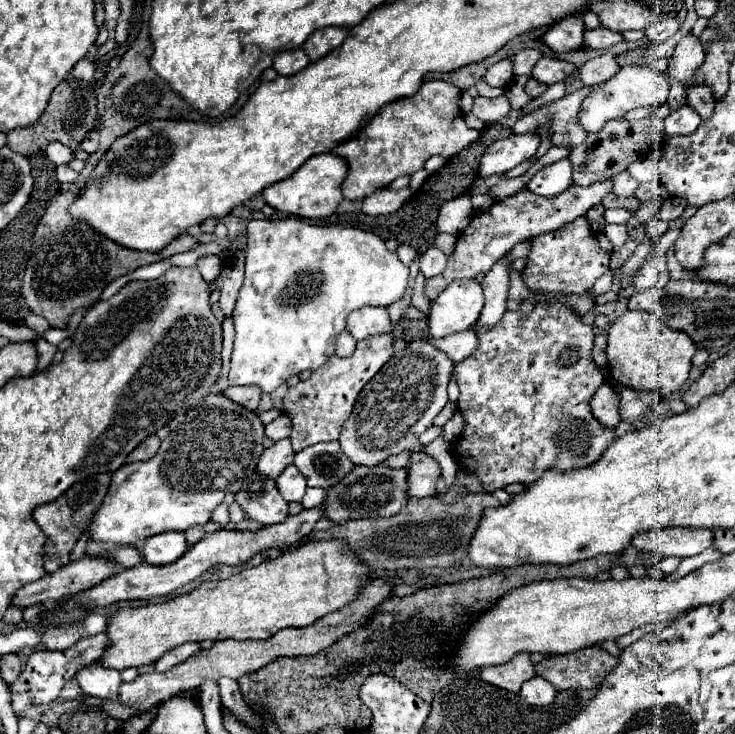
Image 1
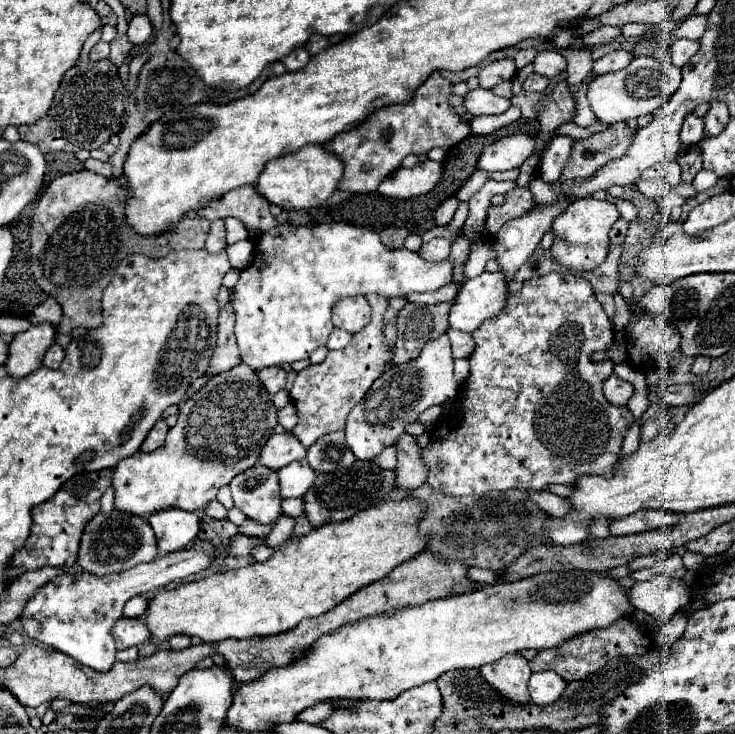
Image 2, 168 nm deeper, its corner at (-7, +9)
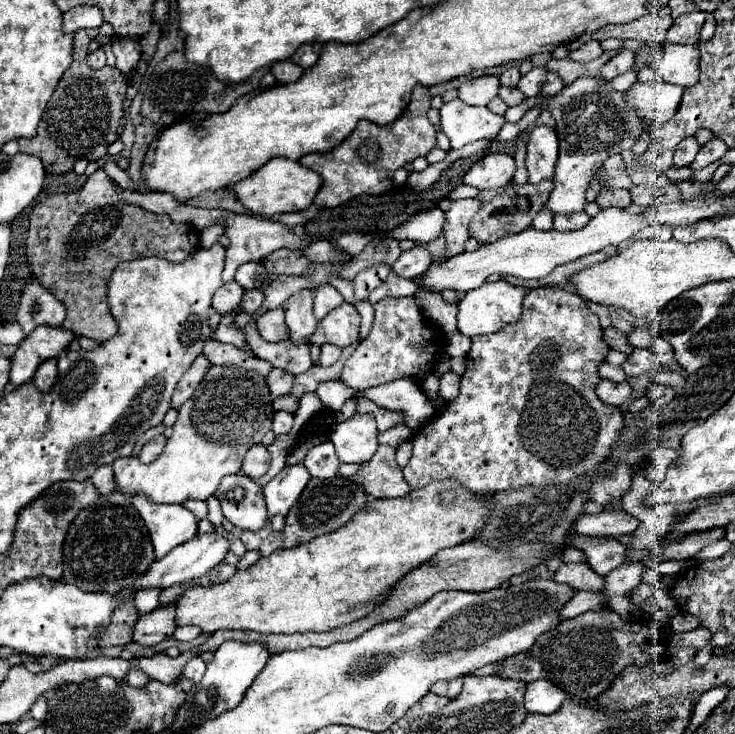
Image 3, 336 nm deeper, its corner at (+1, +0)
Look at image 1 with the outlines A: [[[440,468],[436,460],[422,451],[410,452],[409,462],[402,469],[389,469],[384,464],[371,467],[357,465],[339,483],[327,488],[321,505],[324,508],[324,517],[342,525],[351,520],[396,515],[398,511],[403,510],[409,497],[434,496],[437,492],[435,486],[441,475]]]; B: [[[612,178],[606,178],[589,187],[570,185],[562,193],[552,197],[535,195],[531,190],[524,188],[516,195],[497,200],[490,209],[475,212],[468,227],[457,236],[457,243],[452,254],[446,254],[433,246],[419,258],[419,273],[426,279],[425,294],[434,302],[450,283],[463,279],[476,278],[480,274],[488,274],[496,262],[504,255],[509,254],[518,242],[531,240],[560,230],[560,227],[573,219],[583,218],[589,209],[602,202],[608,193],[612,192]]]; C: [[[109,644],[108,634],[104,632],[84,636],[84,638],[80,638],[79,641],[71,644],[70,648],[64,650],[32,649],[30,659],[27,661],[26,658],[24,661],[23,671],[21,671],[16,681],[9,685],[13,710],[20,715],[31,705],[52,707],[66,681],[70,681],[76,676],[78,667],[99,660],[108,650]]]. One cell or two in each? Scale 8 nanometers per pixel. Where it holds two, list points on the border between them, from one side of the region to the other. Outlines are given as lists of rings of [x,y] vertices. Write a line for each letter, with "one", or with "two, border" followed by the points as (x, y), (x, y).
A: two, border (405, 468), (406, 493), (409, 496)
B: two, border (447, 256), (444, 268), (438, 274), (426, 279)
C: one

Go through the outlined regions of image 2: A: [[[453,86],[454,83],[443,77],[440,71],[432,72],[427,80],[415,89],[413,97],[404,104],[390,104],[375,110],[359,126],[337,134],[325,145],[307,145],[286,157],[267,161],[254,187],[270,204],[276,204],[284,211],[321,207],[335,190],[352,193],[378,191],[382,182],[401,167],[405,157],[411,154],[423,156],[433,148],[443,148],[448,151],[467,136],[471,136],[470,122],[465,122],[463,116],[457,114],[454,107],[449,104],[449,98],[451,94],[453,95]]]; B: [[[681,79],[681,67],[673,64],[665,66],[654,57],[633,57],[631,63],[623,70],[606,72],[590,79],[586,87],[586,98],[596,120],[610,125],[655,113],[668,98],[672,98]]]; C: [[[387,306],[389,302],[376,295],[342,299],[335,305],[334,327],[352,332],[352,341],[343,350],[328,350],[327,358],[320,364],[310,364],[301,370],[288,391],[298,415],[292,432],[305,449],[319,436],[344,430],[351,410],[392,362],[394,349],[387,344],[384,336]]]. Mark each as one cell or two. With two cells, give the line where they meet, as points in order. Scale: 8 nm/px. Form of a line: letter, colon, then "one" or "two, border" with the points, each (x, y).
A: two, border (323, 147), (332, 151), (342, 161), (343, 173), (336, 186), (338, 189)
B: one
C: two, border (366, 297), (371, 309), (371, 317), (366, 326), (363, 326), (353, 334)

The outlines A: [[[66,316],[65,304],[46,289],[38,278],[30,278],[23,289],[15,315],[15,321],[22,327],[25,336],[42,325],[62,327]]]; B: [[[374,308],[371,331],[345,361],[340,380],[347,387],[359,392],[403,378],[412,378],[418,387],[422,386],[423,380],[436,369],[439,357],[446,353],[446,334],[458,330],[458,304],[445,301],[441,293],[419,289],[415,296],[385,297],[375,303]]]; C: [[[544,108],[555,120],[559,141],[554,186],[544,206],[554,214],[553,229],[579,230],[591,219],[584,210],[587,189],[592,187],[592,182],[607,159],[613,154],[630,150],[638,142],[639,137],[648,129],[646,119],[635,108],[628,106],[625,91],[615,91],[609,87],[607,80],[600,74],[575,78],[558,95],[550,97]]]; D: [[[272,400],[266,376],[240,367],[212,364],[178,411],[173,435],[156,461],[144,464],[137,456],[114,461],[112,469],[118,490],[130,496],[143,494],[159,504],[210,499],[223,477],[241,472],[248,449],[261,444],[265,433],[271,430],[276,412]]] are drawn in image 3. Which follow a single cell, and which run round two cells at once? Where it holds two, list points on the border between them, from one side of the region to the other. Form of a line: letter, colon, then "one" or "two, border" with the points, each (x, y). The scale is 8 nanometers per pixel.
A: one
B: two, border (415, 296), (414, 299), (420, 311), (432, 320), (445, 334)
C: two, border (583, 210), (568, 212), (554, 214)
D: one

